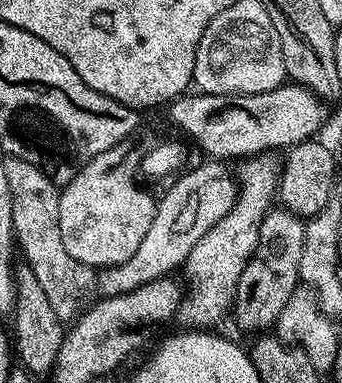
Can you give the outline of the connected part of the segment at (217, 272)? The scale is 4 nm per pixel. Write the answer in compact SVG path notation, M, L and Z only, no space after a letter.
M259 154L241 163L244 165L238 171L238 191L230 214L206 230L206 234L198 238L198 246L194 246L194 250L190 250L184 259L182 273L185 276L186 291L175 319L181 320L185 329L212 330L227 312L229 315L236 298L238 278L242 278L242 270L246 270L258 244L262 218L273 207L278 196L278 164L271 158L271 155Z

